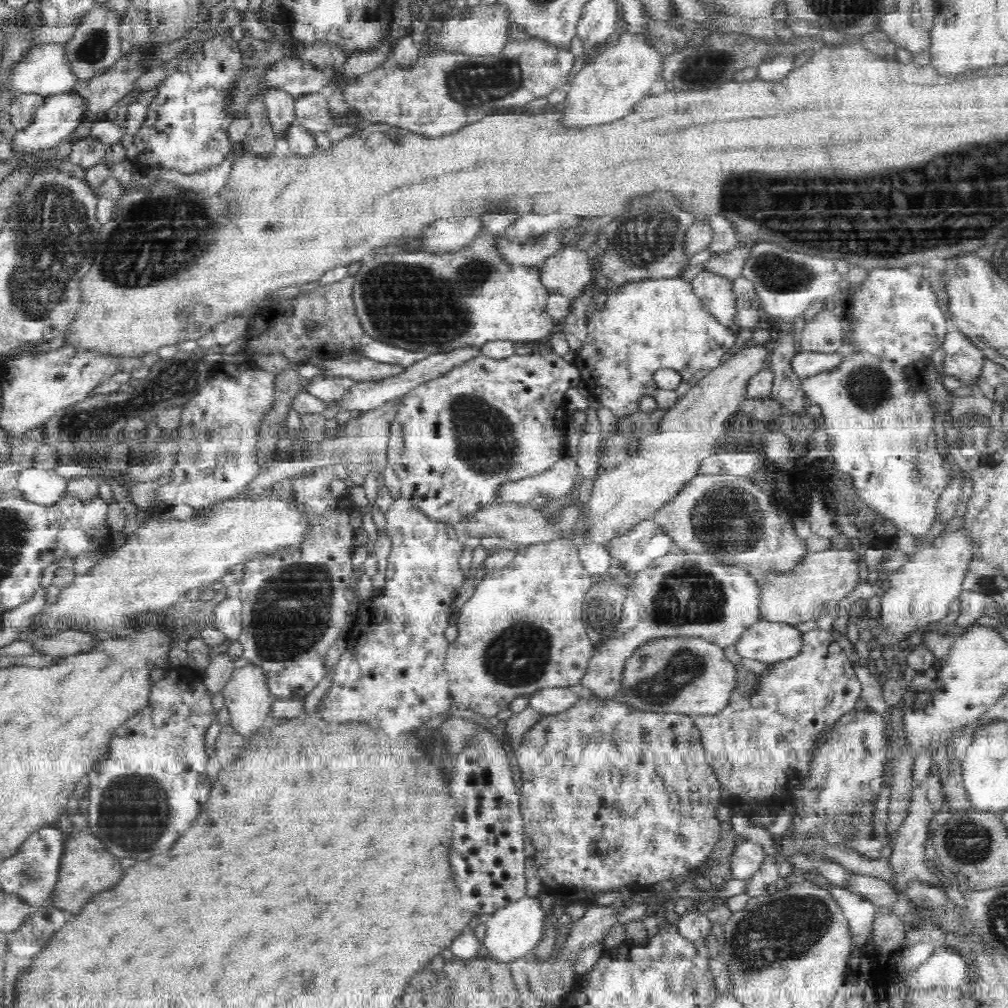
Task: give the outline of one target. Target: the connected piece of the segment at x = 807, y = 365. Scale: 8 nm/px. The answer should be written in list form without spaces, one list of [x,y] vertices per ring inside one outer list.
[[[843,349],[832,352],[818,352],[806,350],[796,353],[792,366],[795,373],[802,379],[815,377],[819,374],[831,373],[838,370],[844,364],[845,355]]]

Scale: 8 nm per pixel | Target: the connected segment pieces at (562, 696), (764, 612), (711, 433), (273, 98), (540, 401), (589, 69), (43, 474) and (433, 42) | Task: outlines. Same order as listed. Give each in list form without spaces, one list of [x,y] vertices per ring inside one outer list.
[[[568,687],[544,688],[530,694],[528,707],[542,715],[554,714],[566,710],[579,698]]]
[[[824,549],[805,551],[804,556],[788,570],[762,568],[764,580],[758,584],[759,619],[772,623],[798,625],[810,620],[818,620],[824,611],[822,606],[830,600],[841,600],[862,580],[864,566],[857,550]]]
[[[750,344],[748,347],[741,348],[737,350],[735,354],[728,354],[725,359],[716,366],[716,368],[712,368],[704,378],[701,378],[696,386],[693,386],[668,412],[665,412],[664,417],[660,420],[658,425],[658,429],[656,434],[646,435],[642,440],[639,441],[637,451],[634,453],[630,453],[629,457],[621,462],[617,467],[604,470],[602,474],[599,474],[596,477],[596,480],[593,481],[593,495],[590,501],[589,506],[589,533],[593,538],[595,538],[596,542],[600,544],[606,545],[606,542],[614,536],[614,534],[622,534],[624,530],[628,530],[628,528],[632,528],[634,524],[638,524],[640,521],[650,521],[654,520],[655,513],[659,511],[664,505],[667,505],[673,498],[676,498],[676,495],[686,486],[686,483],[694,477],[696,474],[696,468],[700,466],[701,460],[703,458],[708,458],[708,456],[712,456],[716,454],[716,451],[719,450],[720,446],[723,444],[723,439],[727,435],[728,432],[728,421],[736,412],[739,411],[740,404],[743,400],[747,399],[747,386],[751,381],[751,378],[758,374],[764,367],[768,366],[770,362],[772,352],[768,352],[768,348],[766,348],[766,344]]]
[[[270,91],[263,101],[272,131],[277,139],[286,140],[288,130],[297,122],[295,98],[282,91]]]
[[[538,351],[525,355],[514,353],[506,356],[506,358],[490,358],[478,354],[474,358],[460,362],[458,366],[452,366],[450,370],[444,370],[436,378],[430,378],[426,382],[416,384],[406,394],[394,398],[391,402],[396,410],[392,414],[393,418],[388,426],[388,434],[386,434],[386,463],[390,464],[392,472],[396,474],[400,481],[401,498],[408,500],[412,507],[427,519],[456,526],[456,524],[464,524],[466,521],[475,519],[475,516],[482,509],[495,505],[499,492],[509,482],[518,482],[550,470],[564,456],[569,456],[568,446],[565,442],[572,418],[568,415],[564,402],[566,402],[567,390],[583,384],[582,375],[582,372],[574,366],[570,357],[559,356],[554,352],[541,353]]]
[[[625,33],[616,44],[593,54],[566,89],[564,109],[556,121],[565,130],[582,130],[595,125],[608,124],[624,114],[630,114],[634,104],[651,93],[652,85],[663,70],[660,55],[643,36]]]
[[[29,467],[17,474],[16,493],[37,505],[49,507],[67,494],[67,480],[52,470]]]
[[[496,3],[491,6],[479,5],[470,10],[469,16],[444,18],[444,22],[438,30],[432,29],[430,33],[426,34],[426,40],[422,40],[422,44],[418,46],[418,53],[422,57],[442,53],[462,53],[472,56],[496,54],[509,40],[506,33],[508,24],[500,5]]]

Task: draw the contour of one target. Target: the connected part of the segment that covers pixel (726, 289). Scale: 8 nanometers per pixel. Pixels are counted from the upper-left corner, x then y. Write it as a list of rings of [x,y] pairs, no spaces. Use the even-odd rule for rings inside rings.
[[[699,273],[691,282],[696,296],[703,302],[704,308],[718,319],[718,322],[733,327],[737,317],[736,297],[733,282],[716,274]]]

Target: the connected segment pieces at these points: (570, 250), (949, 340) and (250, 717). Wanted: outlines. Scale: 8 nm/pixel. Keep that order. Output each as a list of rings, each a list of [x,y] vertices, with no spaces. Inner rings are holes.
[[[566,245],[562,251],[556,252],[541,264],[542,282],[552,293],[560,293],[575,300],[581,297],[588,288],[593,288],[596,270],[592,259],[586,255],[579,245]]]
[[[960,331],[946,332],[941,344],[944,350],[942,370],[946,376],[958,378],[964,389],[976,389],[980,372],[986,364],[984,354]]]
[[[248,662],[246,666],[235,670],[221,690],[225,705],[229,710],[229,722],[246,737],[250,736],[258,727],[265,725],[265,718],[270,712],[270,702],[274,699],[268,684],[268,676],[264,673],[264,669],[261,666],[256,666],[255,663]]]

